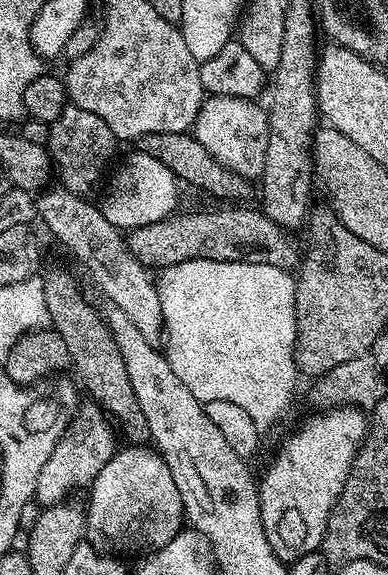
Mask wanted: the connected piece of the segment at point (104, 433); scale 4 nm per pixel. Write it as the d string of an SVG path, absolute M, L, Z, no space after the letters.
M93 404L79 405L66 425L66 431L60 436L56 448L52 448L52 456L44 460L40 476L36 476L34 498L42 501L43 507L47 507L67 501L71 497L70 490L85 491L90 483L96 480L100 468L104 468L104 464L108 464L108 460L112 460L116 453L114 434L116 438L115 427L101 408Z

